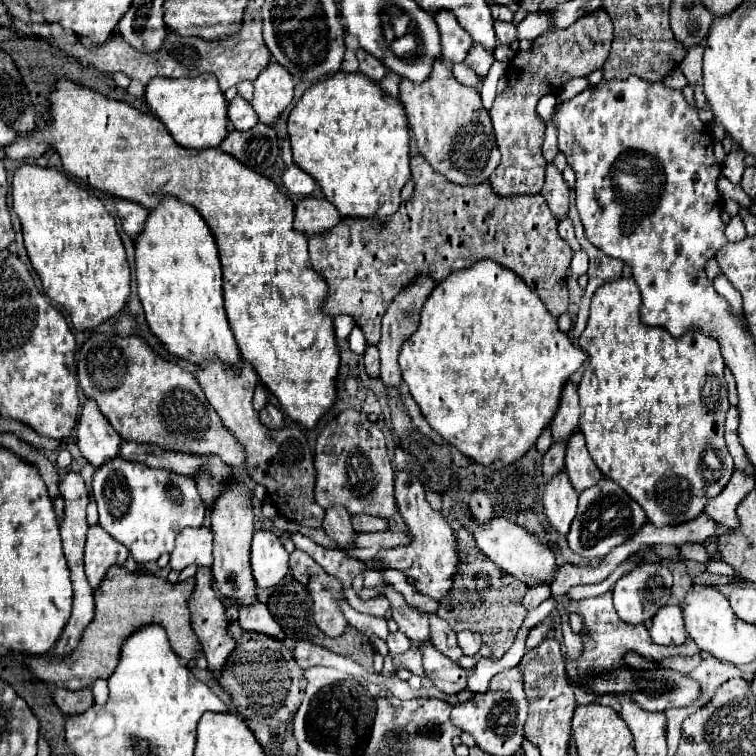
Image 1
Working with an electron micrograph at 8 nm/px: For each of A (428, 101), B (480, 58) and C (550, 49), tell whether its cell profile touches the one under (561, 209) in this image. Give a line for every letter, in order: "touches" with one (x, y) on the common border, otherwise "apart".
A: apart
B: apart
C: touches (544, 178)

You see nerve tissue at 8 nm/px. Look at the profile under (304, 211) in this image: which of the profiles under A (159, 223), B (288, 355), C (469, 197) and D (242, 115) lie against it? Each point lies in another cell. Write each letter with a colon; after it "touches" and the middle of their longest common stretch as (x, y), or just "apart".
A: apart
B: touches (293, 225)
C: touches (326, 230)
D: apart

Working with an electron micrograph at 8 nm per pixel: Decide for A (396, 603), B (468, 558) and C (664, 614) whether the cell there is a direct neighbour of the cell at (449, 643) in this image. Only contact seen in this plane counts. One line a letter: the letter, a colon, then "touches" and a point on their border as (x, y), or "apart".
A: touches (428, 627)
B: touches (447, 622)
C: apart

